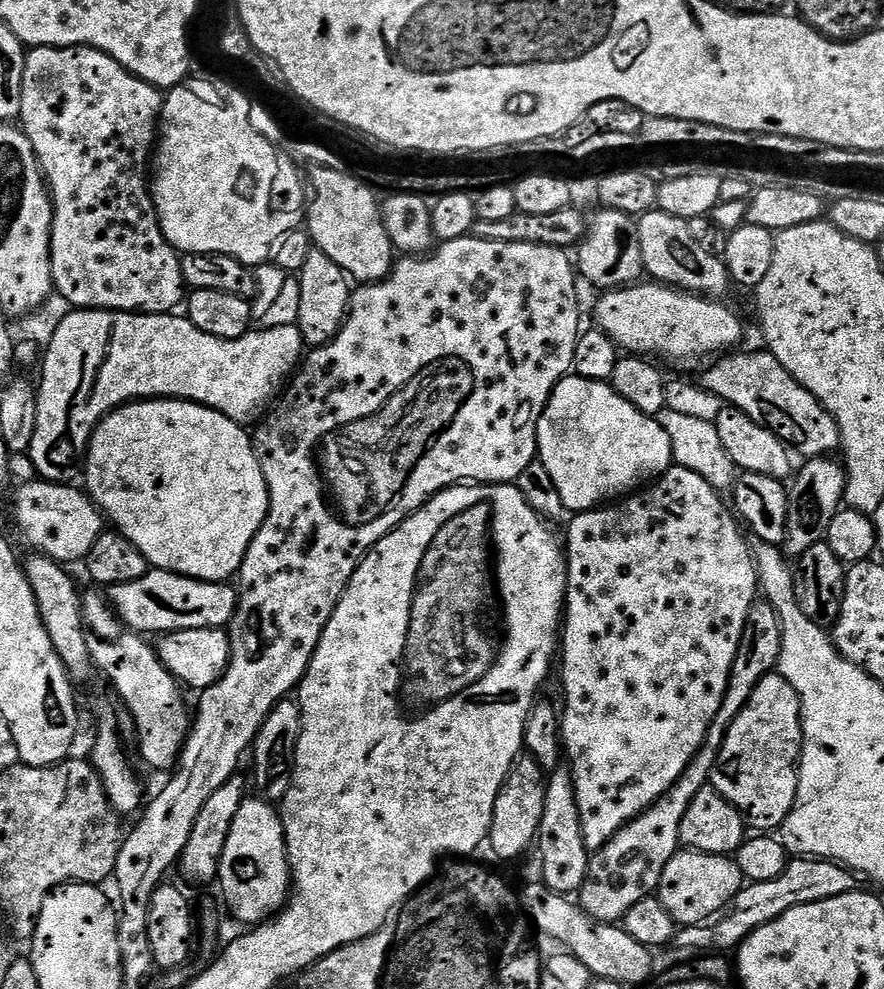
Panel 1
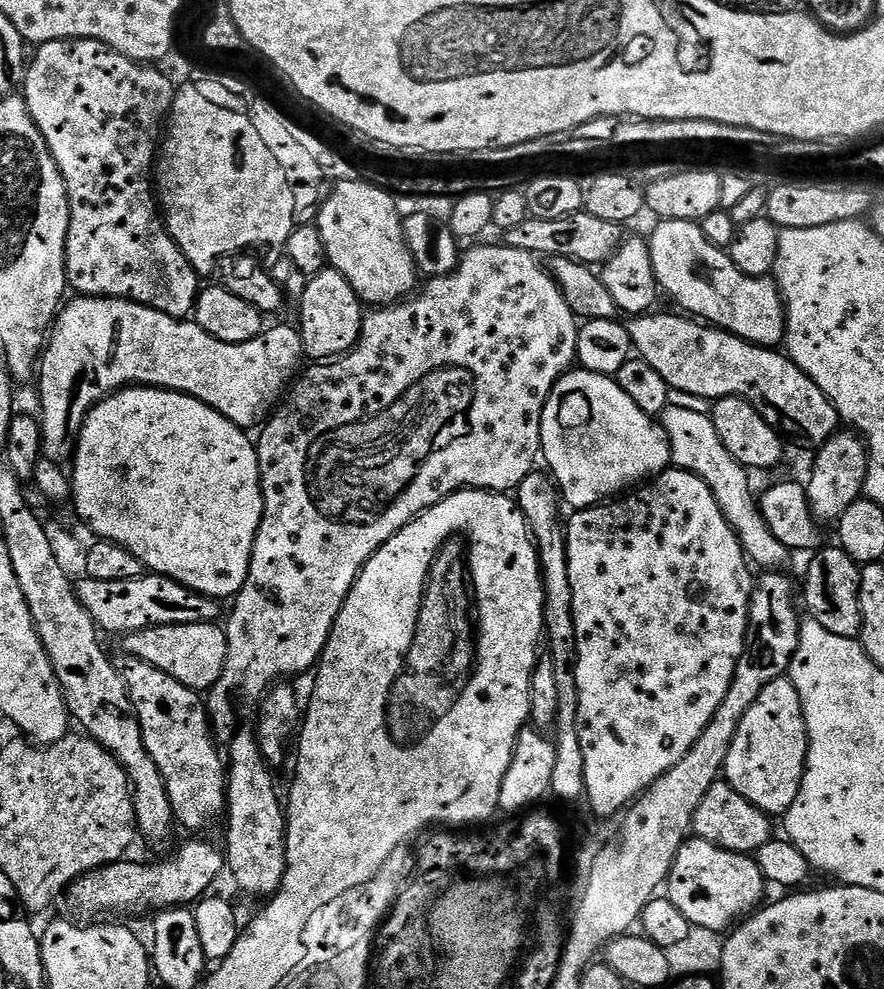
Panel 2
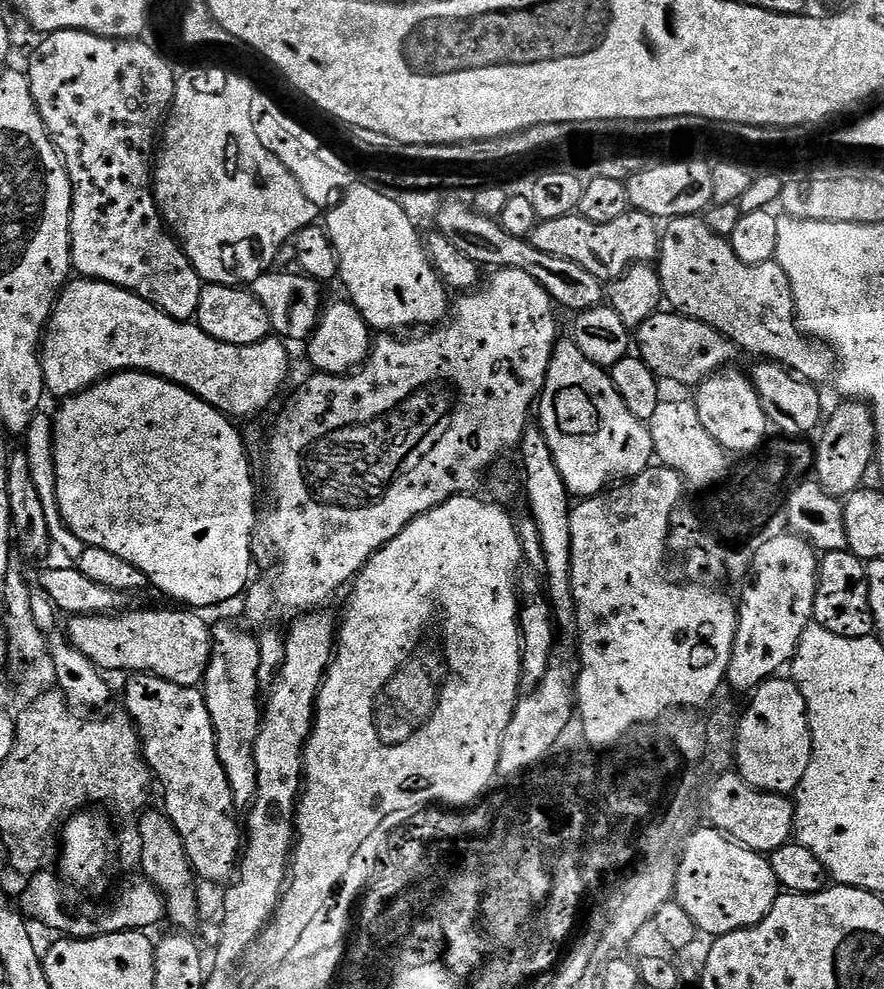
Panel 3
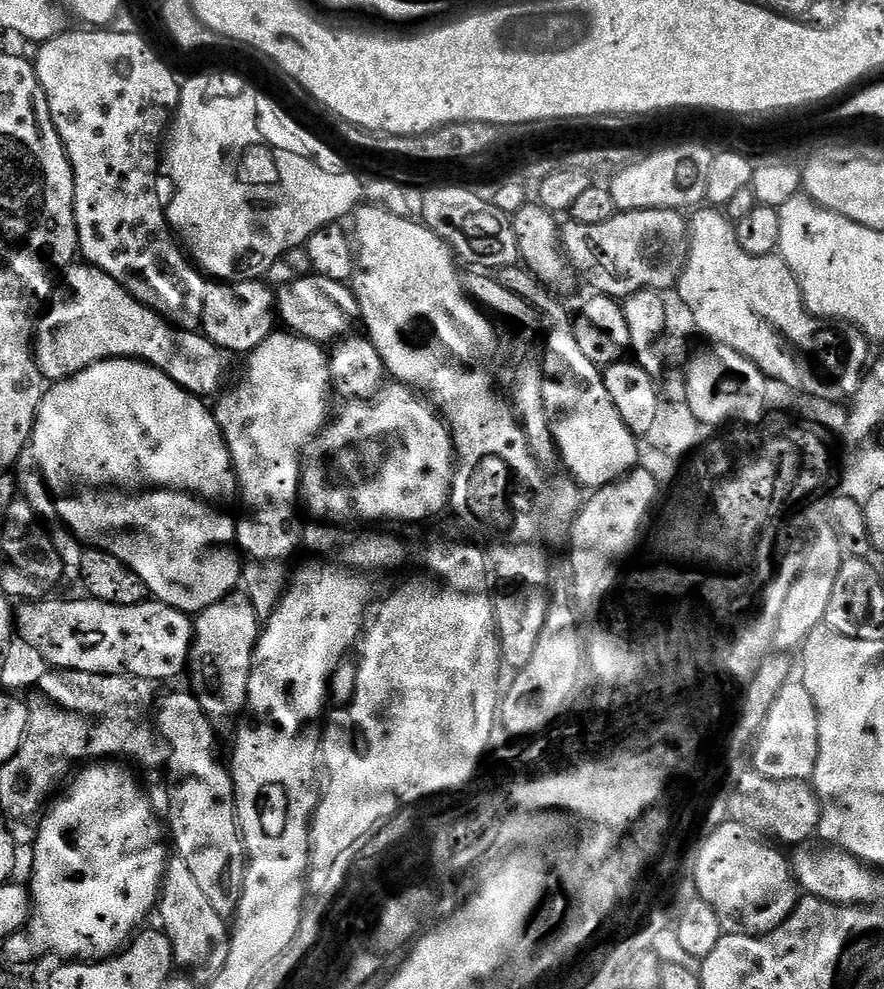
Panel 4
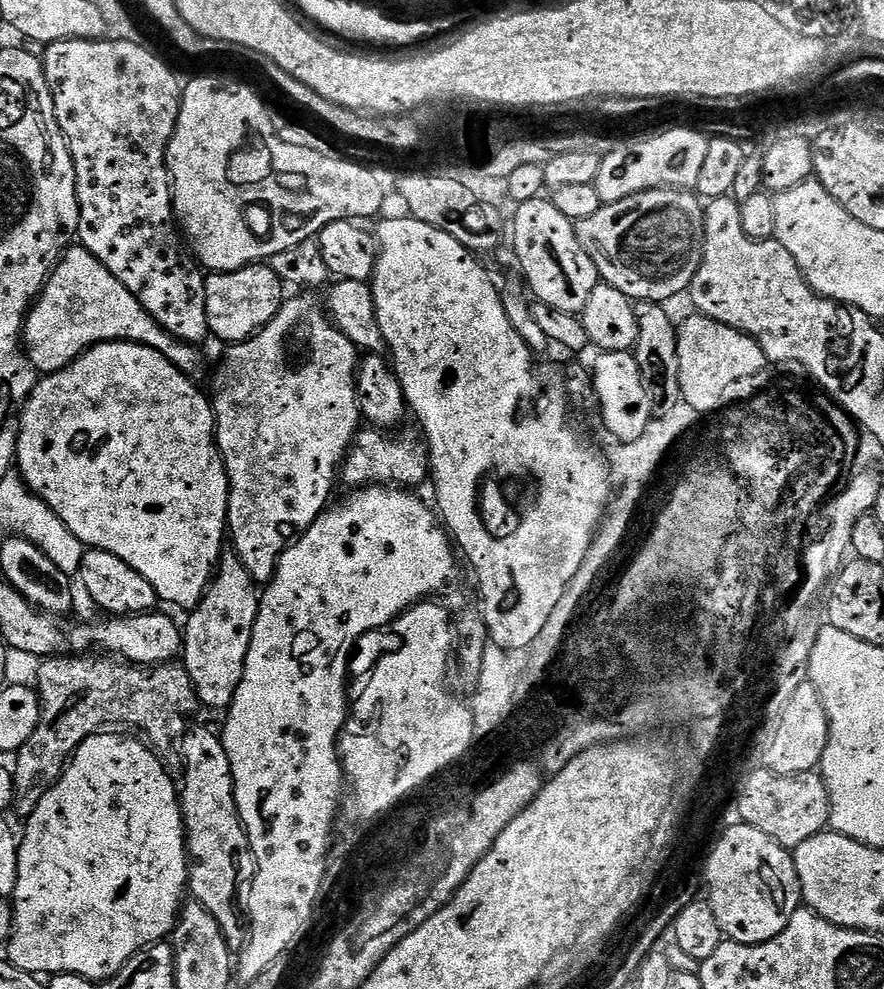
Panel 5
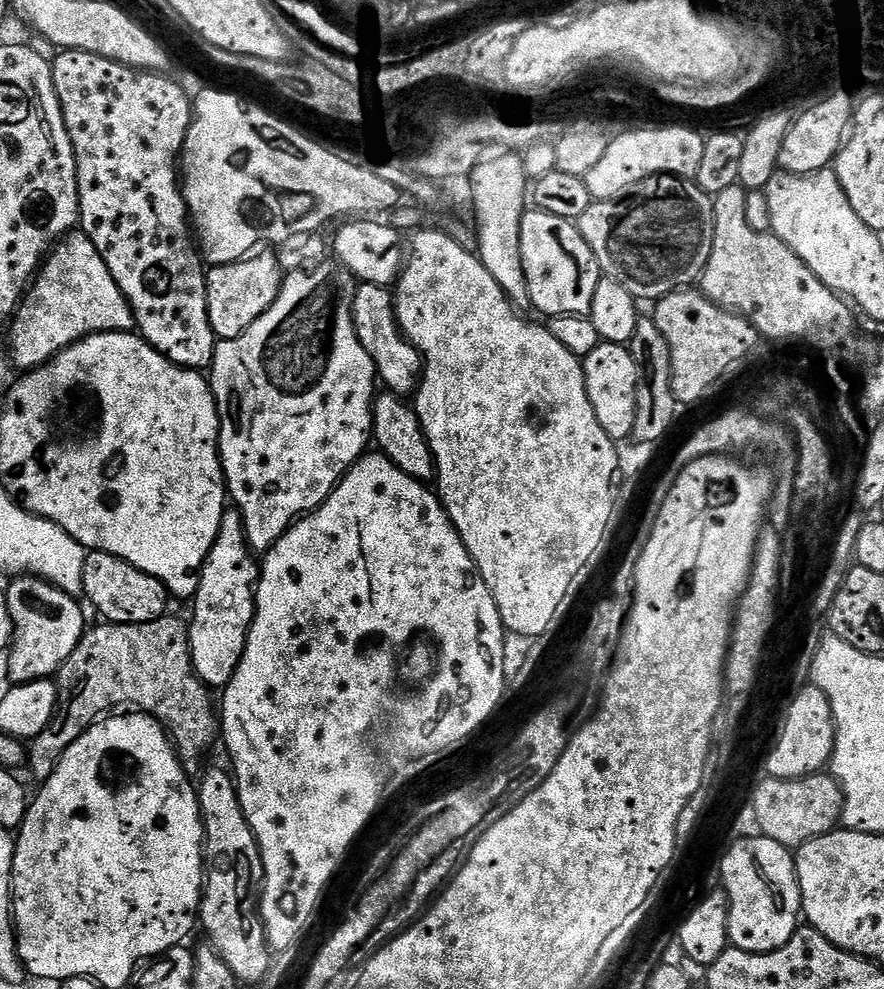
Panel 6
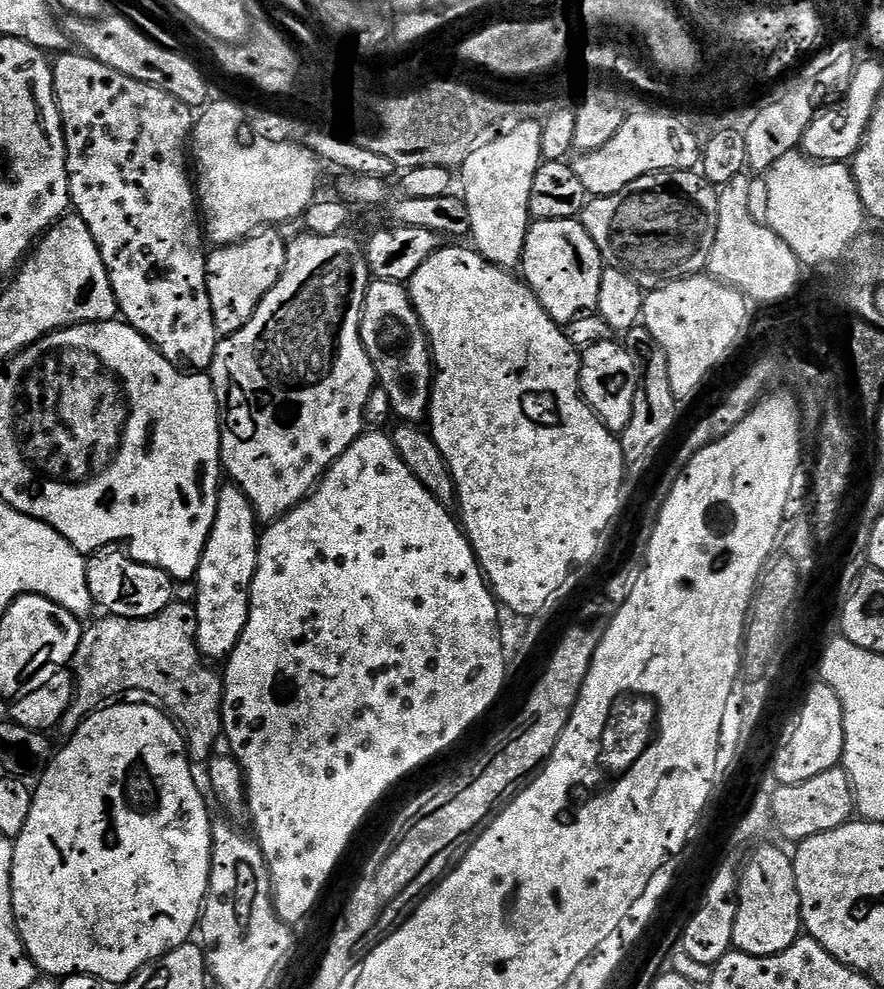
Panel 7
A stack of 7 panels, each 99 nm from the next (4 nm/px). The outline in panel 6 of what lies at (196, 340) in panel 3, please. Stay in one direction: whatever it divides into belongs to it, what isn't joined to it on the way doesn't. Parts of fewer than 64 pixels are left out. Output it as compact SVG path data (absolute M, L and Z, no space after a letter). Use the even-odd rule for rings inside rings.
M73 230L59 241L48 253L41 269L36 273L29 289L24 293L20 307L7 329L10 360L22 370L31 370L57 356L63 348L69 348L84 336L93 336L96 332L132 332L136 328L136 320L132 316L132 308L122 294L118 282L110 274L102 254L90 242L83 230Z

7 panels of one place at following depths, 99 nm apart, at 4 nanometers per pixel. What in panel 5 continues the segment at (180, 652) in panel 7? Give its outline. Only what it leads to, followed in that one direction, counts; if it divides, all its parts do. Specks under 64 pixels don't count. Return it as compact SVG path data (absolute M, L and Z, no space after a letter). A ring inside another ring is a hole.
M61 654L45 659L41 664L44 665L40 668L40 684L38 683L42 705L40 724L14 756L17 809L31 810L38 802L42 802L46 793L60 781L60 775L68 767L68 761L72 759L80 743L98 732L105 731L109 726L129 724L132 728L141 728L145 732L143 735L147 743L161 760L171 762L178 756L178 745L190 728L188 715L198 708L194 682L190 682L190 674L184 669L183 663L137 666L108 654Z

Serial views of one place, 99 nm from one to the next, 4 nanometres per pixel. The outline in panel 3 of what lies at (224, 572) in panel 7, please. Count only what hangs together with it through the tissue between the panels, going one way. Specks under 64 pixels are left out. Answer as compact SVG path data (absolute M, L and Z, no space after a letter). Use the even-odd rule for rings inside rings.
M220 624L212 628L212 660L204 675L202 691L214 726L218 758L226 770L232 794L241 801L251 801L258 786L256 739L260 733L262 700L256 695L261 695L262 689L258 678L260 641L247 632L247 627L244 628L236 624Z

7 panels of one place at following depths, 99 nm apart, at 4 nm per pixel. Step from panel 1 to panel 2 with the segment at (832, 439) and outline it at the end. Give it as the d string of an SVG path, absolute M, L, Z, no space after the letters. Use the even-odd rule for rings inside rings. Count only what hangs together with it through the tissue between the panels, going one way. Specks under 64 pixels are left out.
M654 313L629 319L626 327L637 355L665 379L670 390L680 390L713 402L726 397L738 397L754 406L761 418L775 432L780 433L781 437L789 441L797 440L800 444L809 444L812 450L819 449L821 444L825 444L838 431L838 417L832 400L785 353L750 343L724 329L682 314Z

